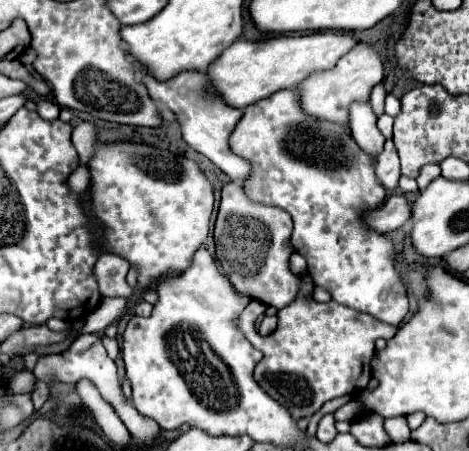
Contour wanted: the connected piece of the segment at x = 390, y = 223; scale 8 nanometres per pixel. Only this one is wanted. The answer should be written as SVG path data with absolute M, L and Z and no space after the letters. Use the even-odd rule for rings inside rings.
M394 194L384 202L384 206L366 216L366 224L376 232L390 234L392 230L402 228L410 220L410 208L412 204L404 194Z

